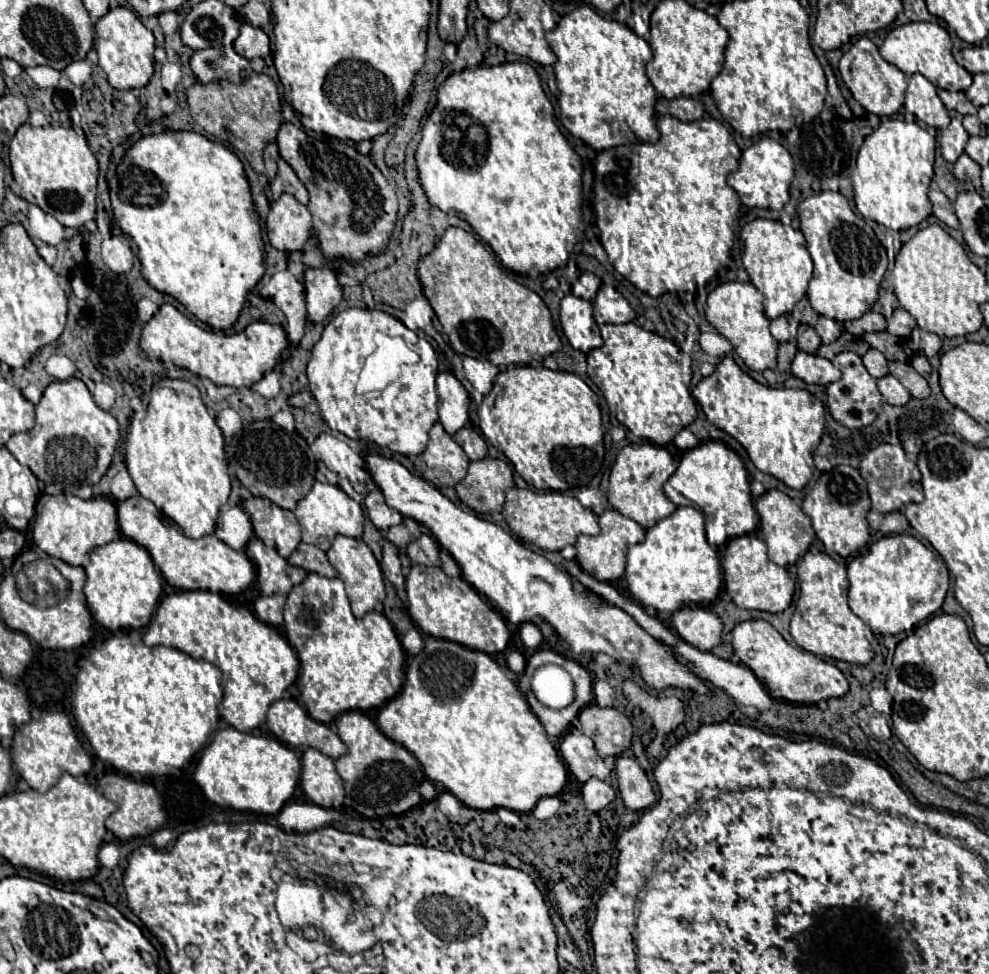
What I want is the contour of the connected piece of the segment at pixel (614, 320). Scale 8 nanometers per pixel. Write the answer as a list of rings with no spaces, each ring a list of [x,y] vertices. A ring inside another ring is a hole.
[[[602,285],[594,300],[594,320],[598,324],[626,324],[634,320],[634,310],[626,298],[616,292],[614,287]]]

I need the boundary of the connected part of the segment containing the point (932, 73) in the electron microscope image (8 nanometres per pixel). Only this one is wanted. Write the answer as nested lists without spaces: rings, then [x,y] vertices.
[[[910,22],[910,24],[896,26],[886,34],[884,44],[880,46],[880,56],[892,66],[900,68],[906,76],[912,76],[918,72],[926,76],[938,88],[952,90],[952,92],[964,92],[972,84],[972,76],[962,66],[956,64],[950,50],[952,50],[952,40],[940,24]]]

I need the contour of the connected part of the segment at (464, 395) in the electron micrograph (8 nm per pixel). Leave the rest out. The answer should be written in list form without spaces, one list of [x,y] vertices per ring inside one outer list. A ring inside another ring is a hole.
[[[442,372],[436,376],[436,392],[440,424],[448,434],[456,434],[460,428],[468,424],[470,396],[466,388],[450,372]]]

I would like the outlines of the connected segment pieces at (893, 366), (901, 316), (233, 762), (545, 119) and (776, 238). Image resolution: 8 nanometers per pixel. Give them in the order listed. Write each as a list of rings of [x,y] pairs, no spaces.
[[[890,362],[890,374],[896,376],[914,398],[928,398],[930,396],[928,382],[908,362]]]
[[[902,308],[894,310],[892,318],[888,320],[888,332],[890,332],[892,336],[904,338],[904,336],[910,336],[912,328],[916,328],[916,320],[914,320],[906,310],[902,310]]]
[[[232,726],[220,728],[214,738],[202,752],[198,768],[194,772],[194,780],[206,794],[206,798],[218,806],[234,808],[234,810],[250,810],[256,814],[278,814],[282,806],[293,796],[298,780],[300,780],[301,761],[288,746],[280,744],[272,736],[252,736],[234,730]]]
[[[530,64],[480,66],[448,76],[440,84],[438,104],[422,128],[416,166],[428,202],[466,220],[490,244],[498,260],[518,274],[544,274],[564,266],[584,236],[580,156],[558,130],[554,108]]]
[[[754,220],[746,224],[739,235],[743,244],[742,264],[750,276],[750,282],[764,296],[764,310],[770,320],[792,312],[792,308],[804,298],[808,282],[812,278],[812,258],[806,250],[806,242],[800,230],[784,226],[778,220]]]

